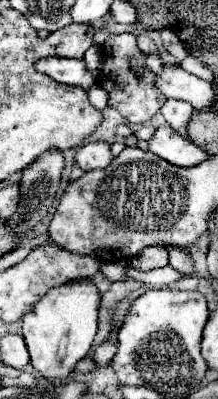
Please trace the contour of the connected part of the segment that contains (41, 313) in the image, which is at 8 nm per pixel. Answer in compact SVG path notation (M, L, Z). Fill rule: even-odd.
M62 284L48 290L48 294L36 302L32 312L24 314L24 340L30 352L30 364L36 372L46 380L64 380L74 372L76 364L90 354L98 328L98 306L100 294L92 284Z

